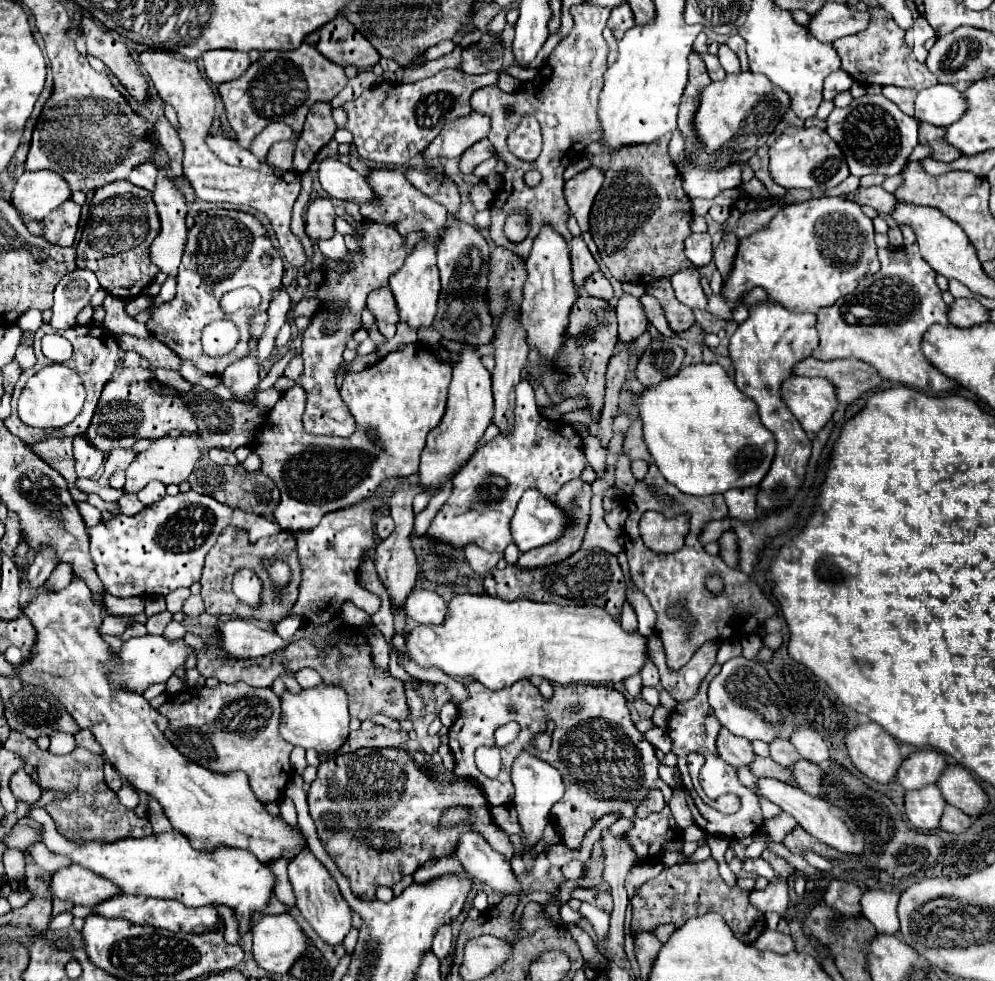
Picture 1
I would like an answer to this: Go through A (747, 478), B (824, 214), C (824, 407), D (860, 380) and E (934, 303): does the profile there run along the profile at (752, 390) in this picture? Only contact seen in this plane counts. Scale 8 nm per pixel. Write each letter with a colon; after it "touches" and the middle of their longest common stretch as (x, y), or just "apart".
A: touches (760, 422)
B: touches (792, 309)
C: touches (788, 407)
D: touches (798, 361)
E: touches (818, 335)

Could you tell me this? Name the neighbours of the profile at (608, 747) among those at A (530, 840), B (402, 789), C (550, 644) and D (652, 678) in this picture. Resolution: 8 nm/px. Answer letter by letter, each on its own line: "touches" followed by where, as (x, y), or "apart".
A: touches (537, 757)
B: touches (478, 786)
C: touches (495, 689)
D: apart

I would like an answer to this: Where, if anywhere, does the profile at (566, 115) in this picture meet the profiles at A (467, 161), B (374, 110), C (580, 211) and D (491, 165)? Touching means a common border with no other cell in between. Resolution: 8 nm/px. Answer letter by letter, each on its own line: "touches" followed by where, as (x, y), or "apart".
A: touches (492, 144)
B: touches (475, 91)
C: touches (564, 197)
D: touches (503, 160)

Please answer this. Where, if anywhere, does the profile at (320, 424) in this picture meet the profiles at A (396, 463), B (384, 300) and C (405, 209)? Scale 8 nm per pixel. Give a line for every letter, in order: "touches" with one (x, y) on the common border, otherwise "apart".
A: touches (326, 434)
B: touches (374, 291)
C: touches (405, 232)

